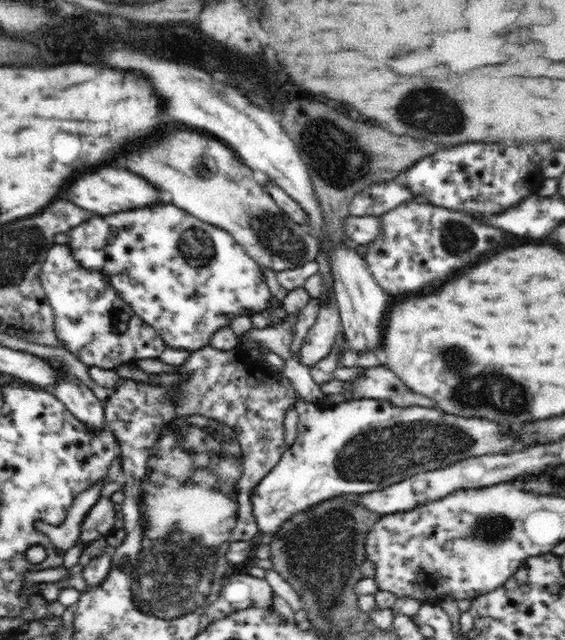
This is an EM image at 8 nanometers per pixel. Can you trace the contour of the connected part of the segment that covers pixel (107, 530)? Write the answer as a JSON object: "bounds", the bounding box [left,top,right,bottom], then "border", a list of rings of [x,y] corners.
{"bounds":[80,497,118,544],"border":[[[101,497],[93,508],[89,510],[81,524],[80,543],[91,544],[102,537],[109,537],[115,533],[115,522],[117,522],[116,511],[118,509],[109,497]]]}

